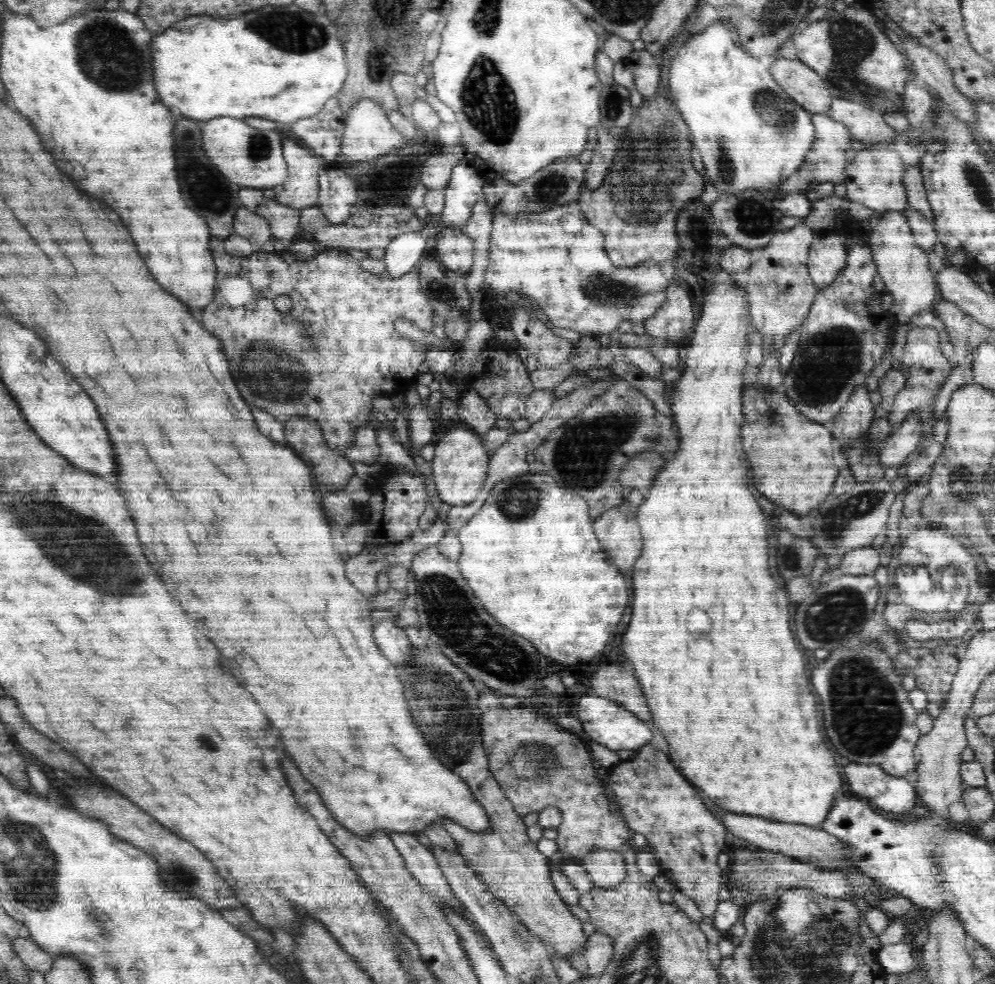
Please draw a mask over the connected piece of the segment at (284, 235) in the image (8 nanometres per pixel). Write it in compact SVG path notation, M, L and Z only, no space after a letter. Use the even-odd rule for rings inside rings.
M272 198L261 204L255 212L268 221L273 238L278 238L286 246L292 242L300 228L301 211Z

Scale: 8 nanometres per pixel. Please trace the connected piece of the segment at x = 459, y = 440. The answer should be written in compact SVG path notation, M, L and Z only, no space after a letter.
M464 422L449 429L441 440L435 444L435 455L432 462L433 479L439 498L450 506L466 506L477 500L478 493L485 485L490 452L484 437L476 434Z

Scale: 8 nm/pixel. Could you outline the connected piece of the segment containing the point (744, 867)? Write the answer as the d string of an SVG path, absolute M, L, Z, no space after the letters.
M748 844L748 846L752 846L752 847L754 847L754 848L756 848L756 849L754 849L754 850L752 850L752 849L748 849L748 848L746 848L746 847L742 847L742 848L737 848L736 850L735 850L735 853L734 853L734 858L731 860L731 864L732 864L732 868L733 868L733 871L731 872L731 880L729 881L729 886L731 887L731 892L730 892L730 896L732 897L732 901L735 903L735 904L738 904L738 906L740 906L740 918L738 918L738 922L736 922L736 924L734 924L734 930L735 930L735 932L743 932L744 931L744 928L745 928L745 926L744 926L744 923L742 922L742 920L744 920L744 914L746 913L746 908L748 908L748 906L750 905L750 904L752 904L752 902L760 902L760 900L764 900L764 898L768 898L768 896L770 896L770 894L774 894L777 890L780 890L780 889L793 889L793 888L806 888L806 889L812 889L814 892L817 892L818 894L821 894L821 895L824 895L824 896L828 896L828 897L830 897L830 898L839 898L839 897L847 897L847 896L852 896L853 898L855 897L855 898L857 898L858 896L857 895L855 895L855 892L854 892L854 889L853 889L853 887L852 887L852 883L850 883L849 881L848 881L848 879L847 879L847 877L846 876L844 876L844 873L841 873L841 872L830 872L830 871L828 871L828 869L820 869L819 867L815 867L814 865L811 865L810 863L804 863L804 862L802 862L802 861L800 861L800 860L798 860L798 859L796 859L796 858L794 858L794 857L792 857L792 858L790 858L790 856L786 856L785 854L780 854L779 852L774 852L774 851L772 851L772 850L762 850L761 848L757 848L757 846L753 846L753 845L750 845L750 844Z

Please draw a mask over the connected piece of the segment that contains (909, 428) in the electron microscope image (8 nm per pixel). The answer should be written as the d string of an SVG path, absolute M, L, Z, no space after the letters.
M910 415L892 434L883 447L877 452L878 462L884 468L898 468L906 464L918 450L918 442L922 438L922 427L918 426L918 415Z

